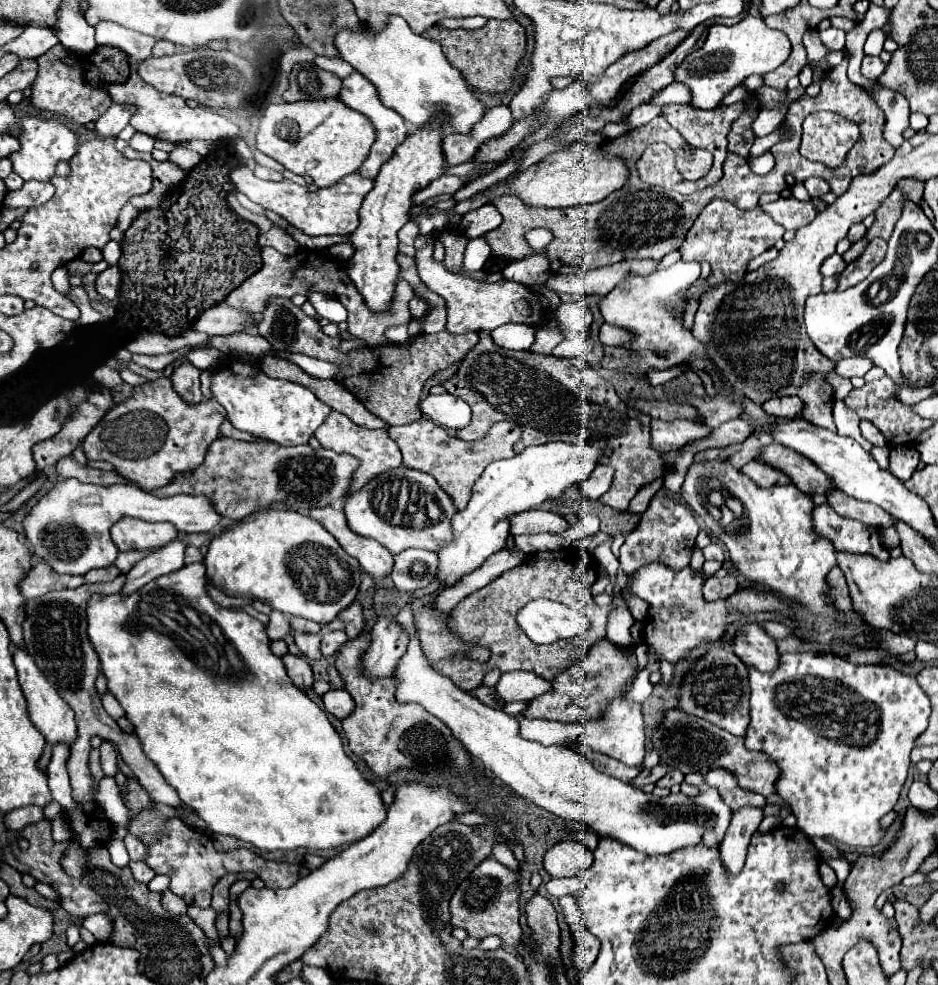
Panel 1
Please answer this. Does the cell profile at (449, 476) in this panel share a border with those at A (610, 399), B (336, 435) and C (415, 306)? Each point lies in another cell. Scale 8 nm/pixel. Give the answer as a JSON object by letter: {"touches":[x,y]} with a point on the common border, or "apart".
{"A":{"touches":[489,430]},"B":{"touches":[396,444]},"C":"apart"}

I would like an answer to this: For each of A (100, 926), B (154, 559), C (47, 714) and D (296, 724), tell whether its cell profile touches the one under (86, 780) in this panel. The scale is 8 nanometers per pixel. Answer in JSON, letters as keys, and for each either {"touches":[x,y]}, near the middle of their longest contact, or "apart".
{"A":"apart","B":{"touches":[122,583]},"C":{"touches":[56,692]},"D":{"touches":[158,768]}}

